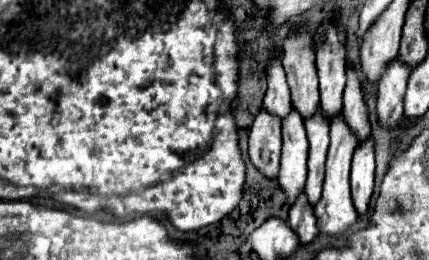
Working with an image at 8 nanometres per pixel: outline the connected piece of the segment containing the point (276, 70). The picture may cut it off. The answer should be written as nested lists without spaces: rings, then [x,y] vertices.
[[[271,61],[267,69],[267,81],[269,89],[265,93],[265,111],[271,115],[277,115],[279,119],[285,119],[291,109],[291,99],[289,99],[289,85],[285,79],[285,71],[281,61]]]

